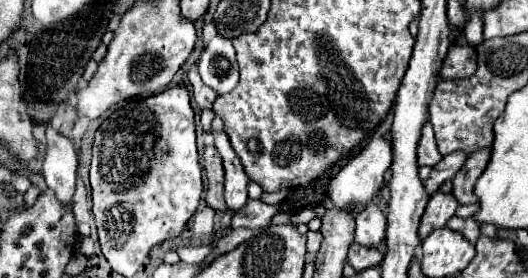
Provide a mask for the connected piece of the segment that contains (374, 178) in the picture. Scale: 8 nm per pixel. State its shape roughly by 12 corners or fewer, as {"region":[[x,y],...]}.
{"region":[[375,135],[329,181],[335,207],[367,205],[393,163],[391,139]]}

